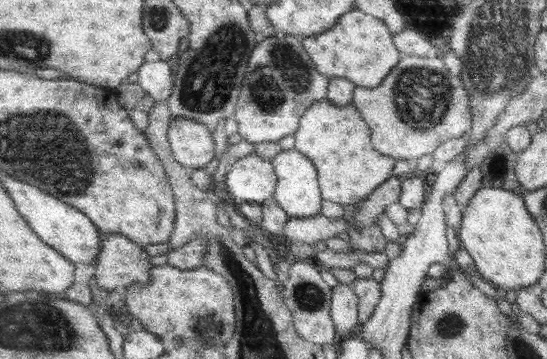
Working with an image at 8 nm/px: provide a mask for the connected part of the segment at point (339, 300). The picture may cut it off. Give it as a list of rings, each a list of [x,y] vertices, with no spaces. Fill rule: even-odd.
[[[339,284],[337,287],[332,287],[330,316],[340,337],[345,338],[352,335],[353,328],[360,323],[358,297],[352,286]]]

